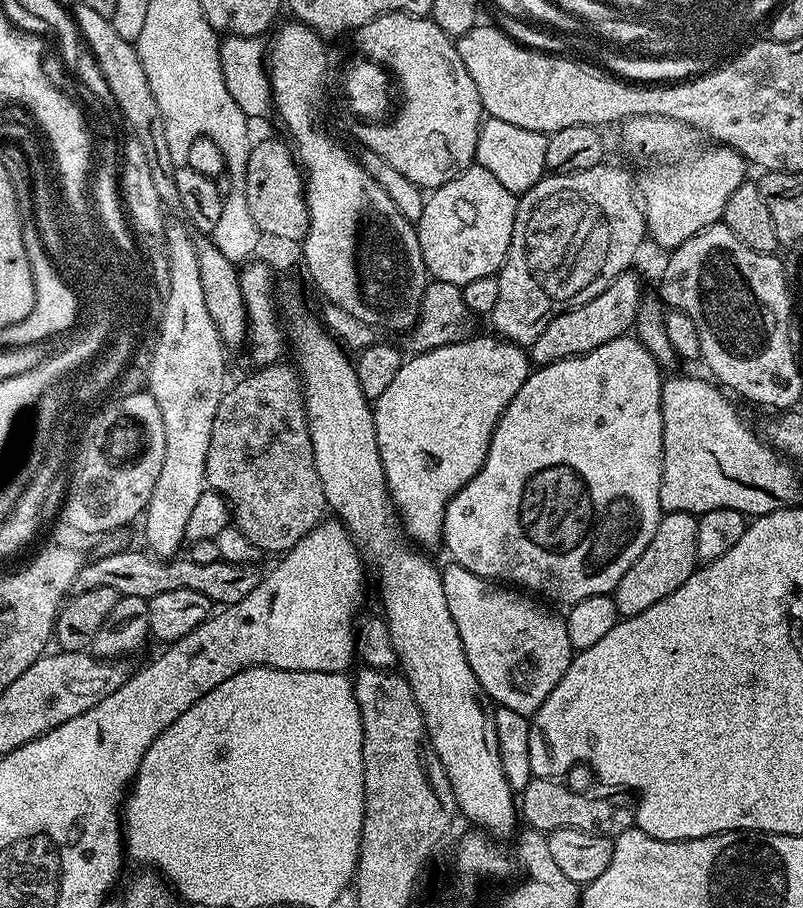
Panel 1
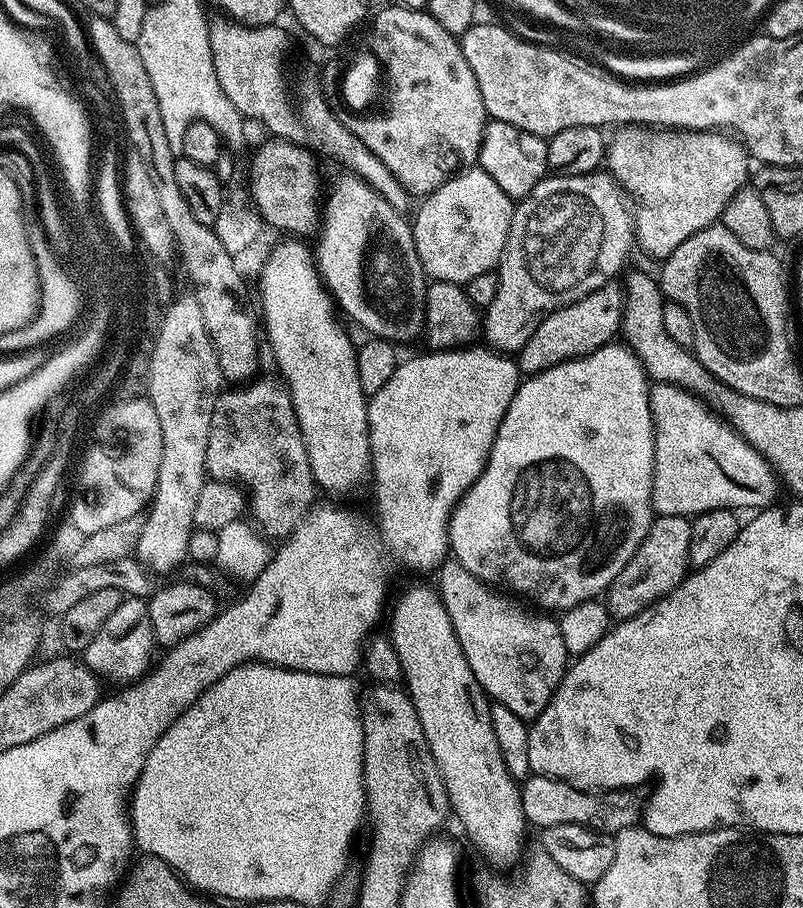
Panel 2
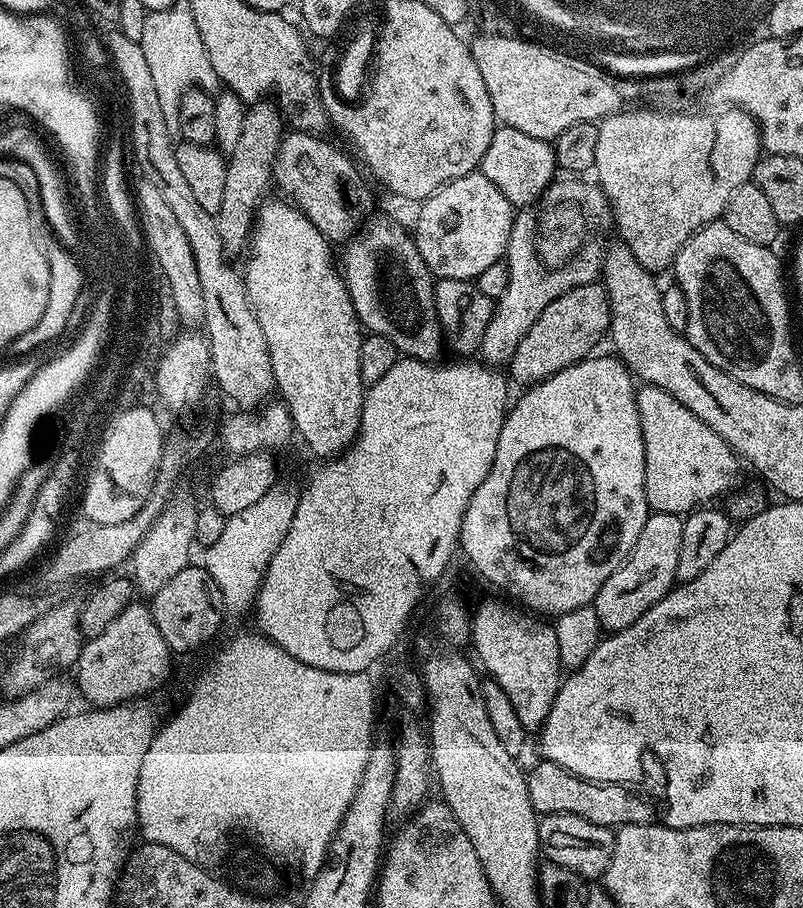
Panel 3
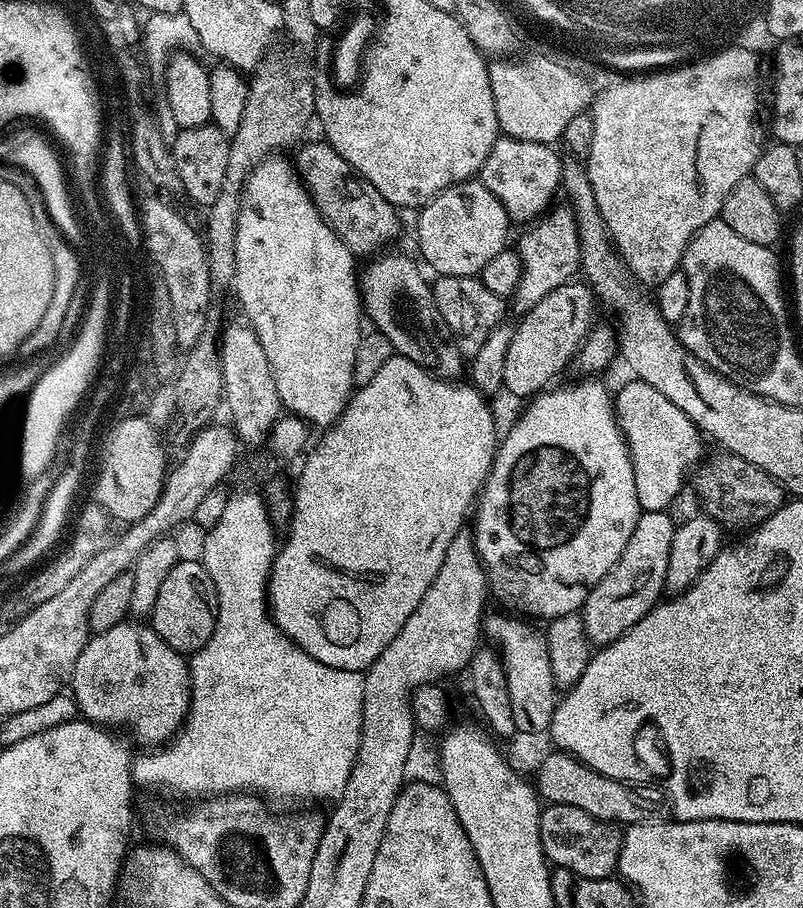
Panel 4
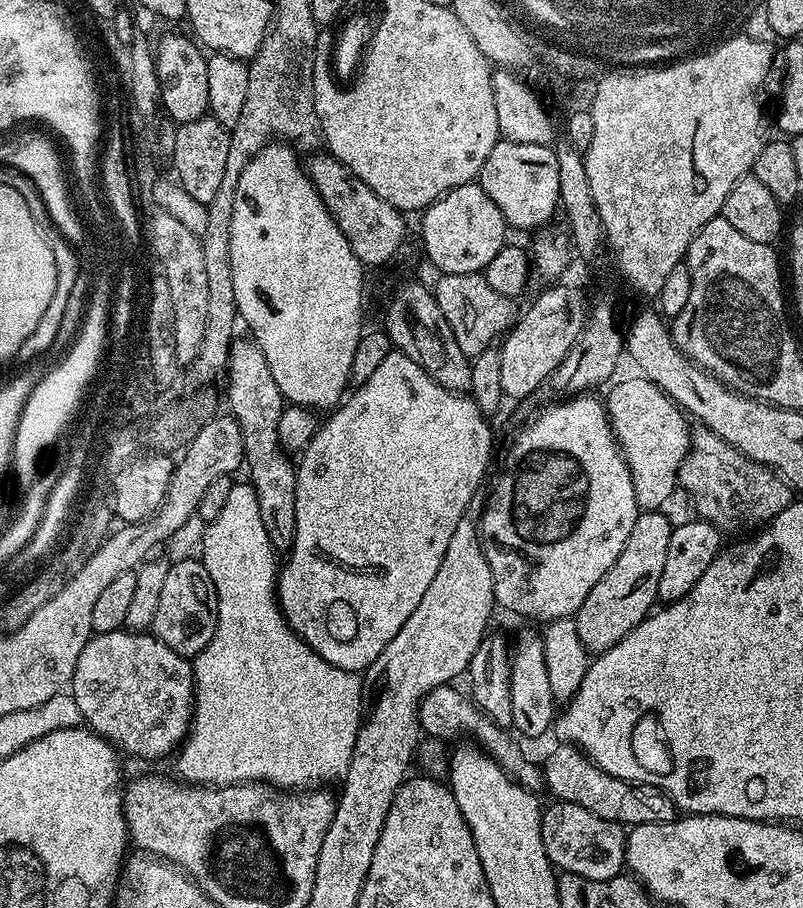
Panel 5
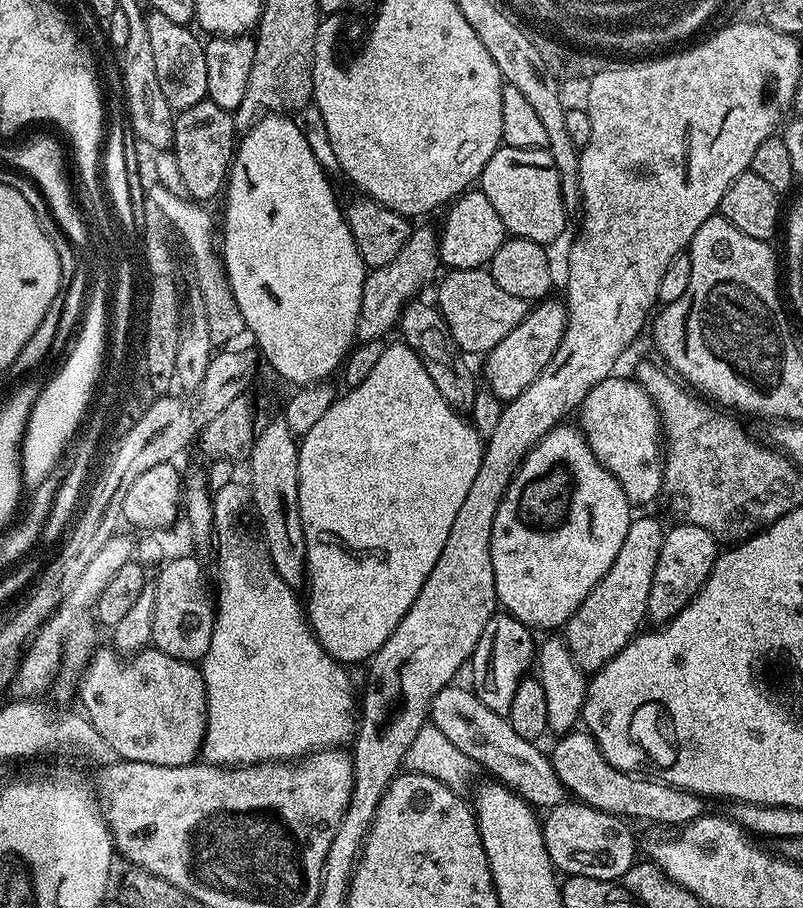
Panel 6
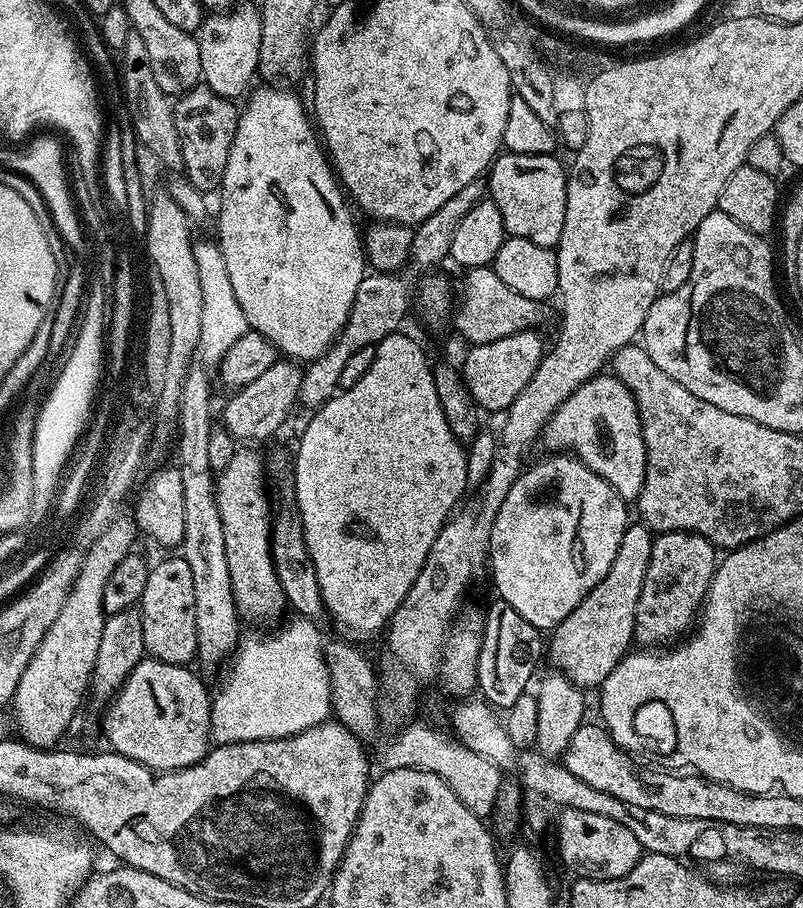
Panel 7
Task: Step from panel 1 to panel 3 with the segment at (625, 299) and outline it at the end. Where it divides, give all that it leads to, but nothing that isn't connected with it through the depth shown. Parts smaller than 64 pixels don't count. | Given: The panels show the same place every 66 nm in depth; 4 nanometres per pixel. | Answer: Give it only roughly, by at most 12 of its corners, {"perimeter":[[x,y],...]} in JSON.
{"perimeter":[[603,283],[554,298],[526,330],[511,379],[541,384],[609,335]]}

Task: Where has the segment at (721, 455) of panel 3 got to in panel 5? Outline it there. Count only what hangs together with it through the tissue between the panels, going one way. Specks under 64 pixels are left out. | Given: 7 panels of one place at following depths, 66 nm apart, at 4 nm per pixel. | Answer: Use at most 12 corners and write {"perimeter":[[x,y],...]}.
{"perimeter":[[645,376],[611,385],[608,422],[636,504],[663,509],[689,421]]}

